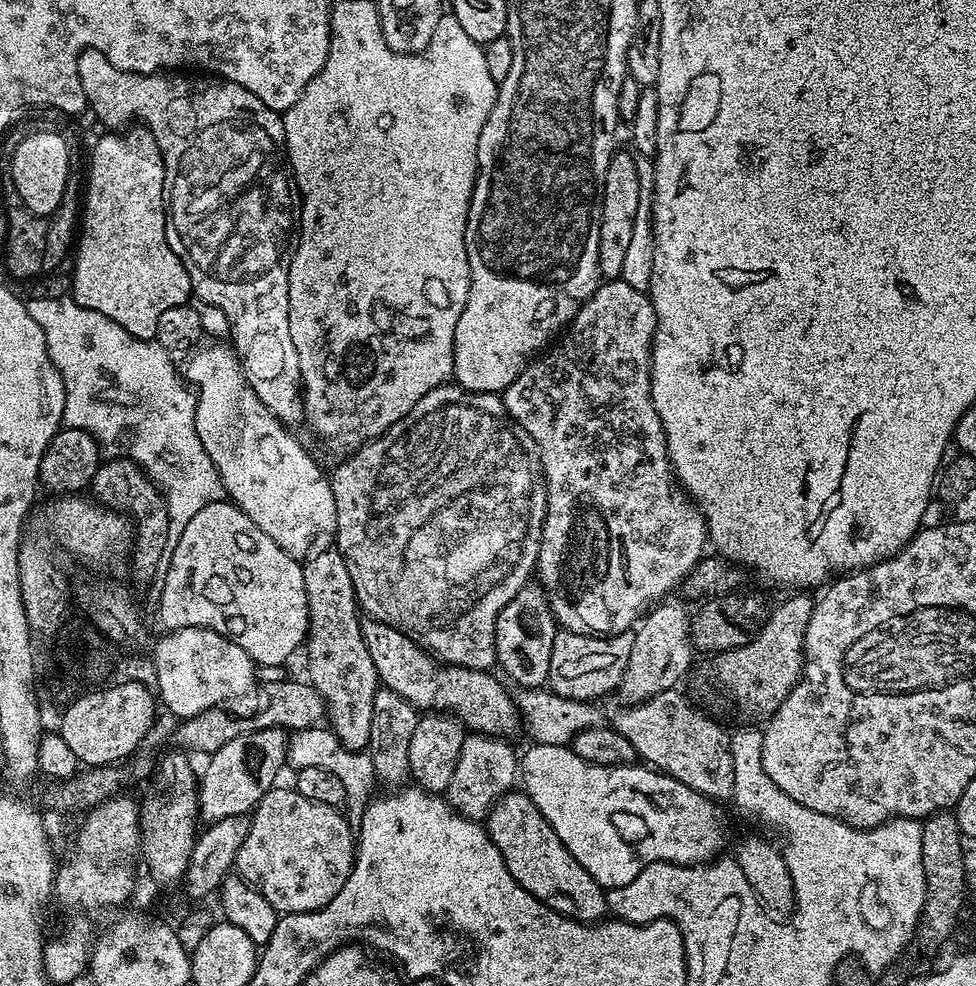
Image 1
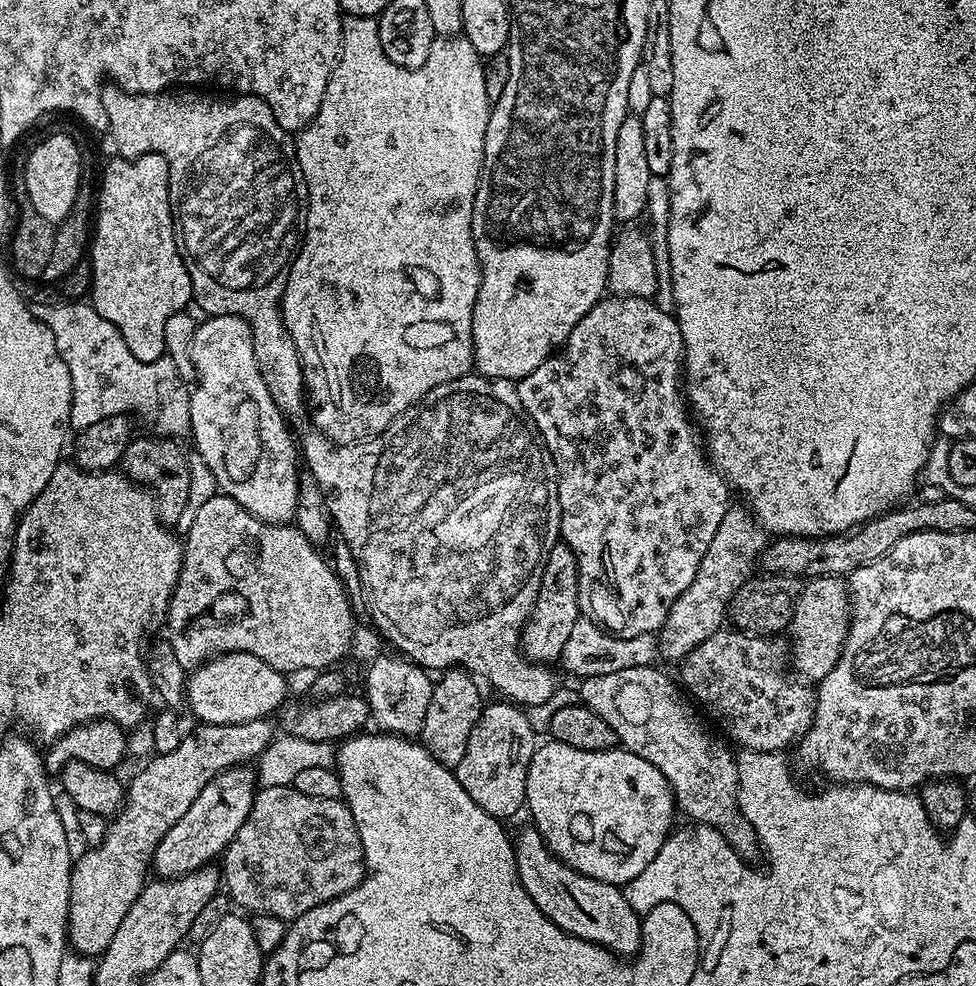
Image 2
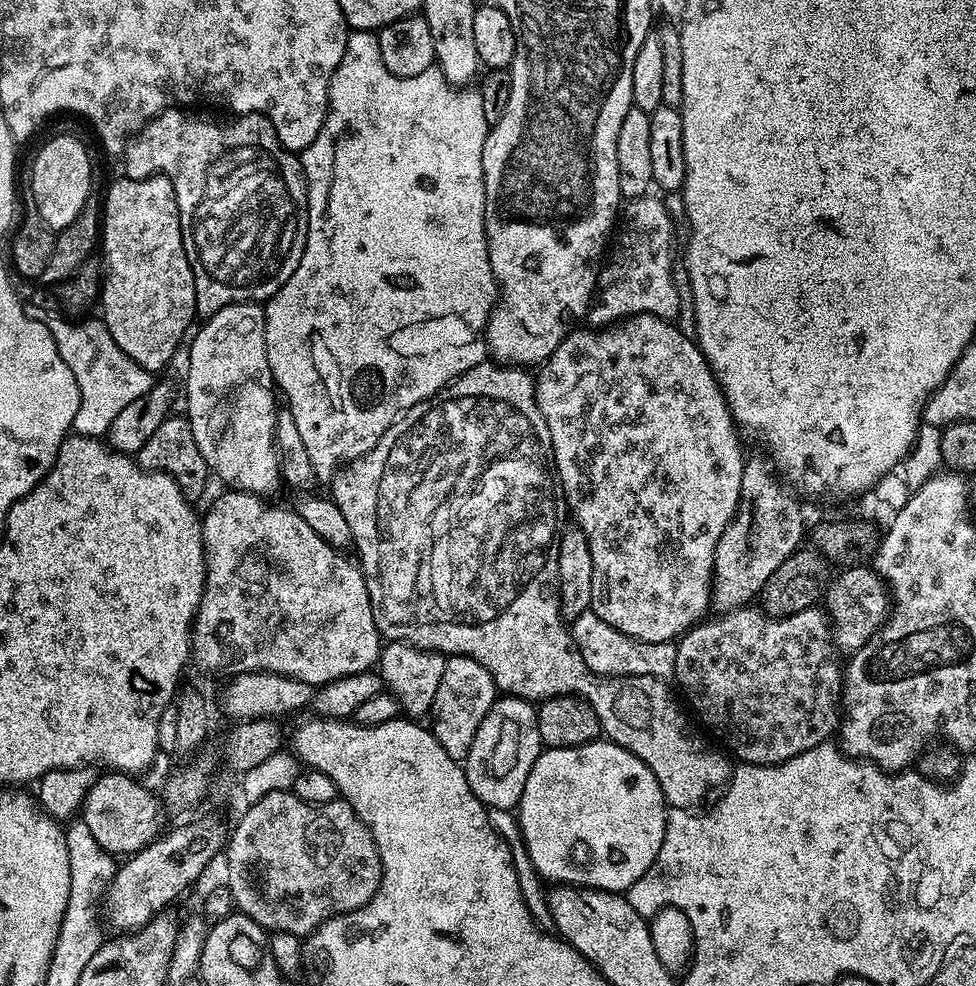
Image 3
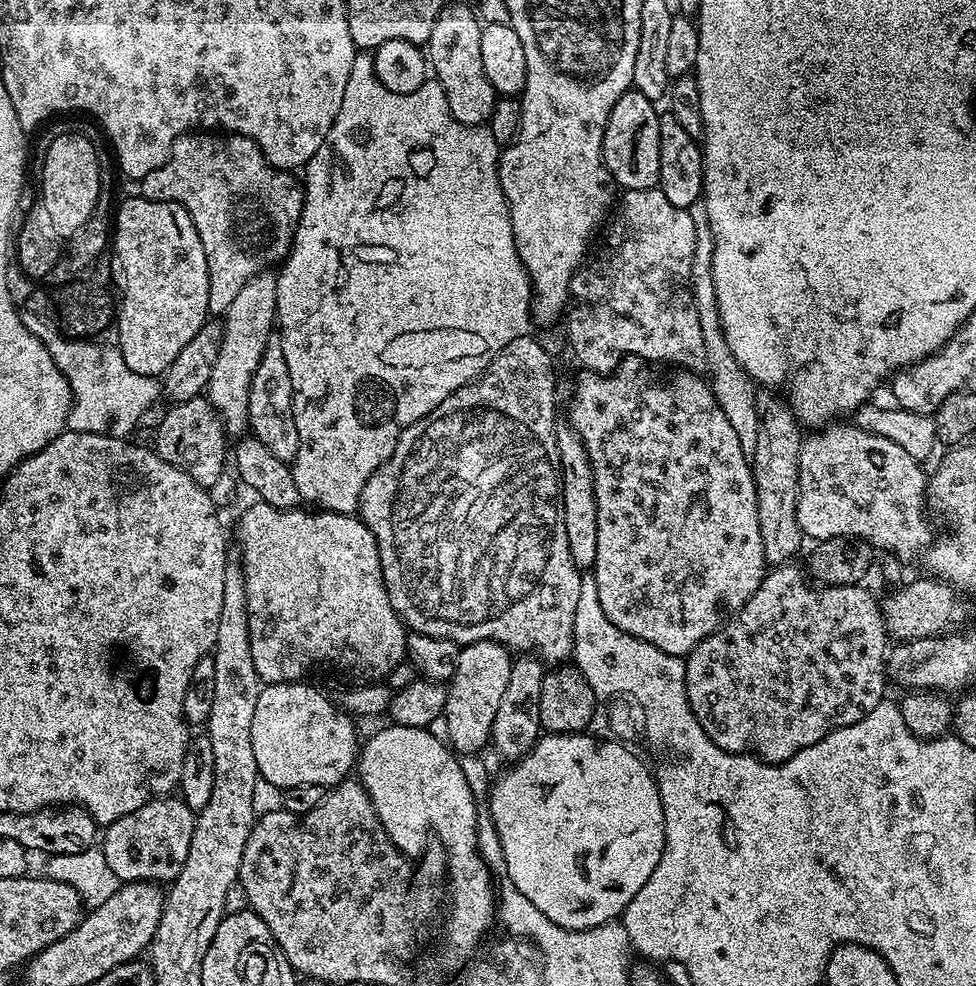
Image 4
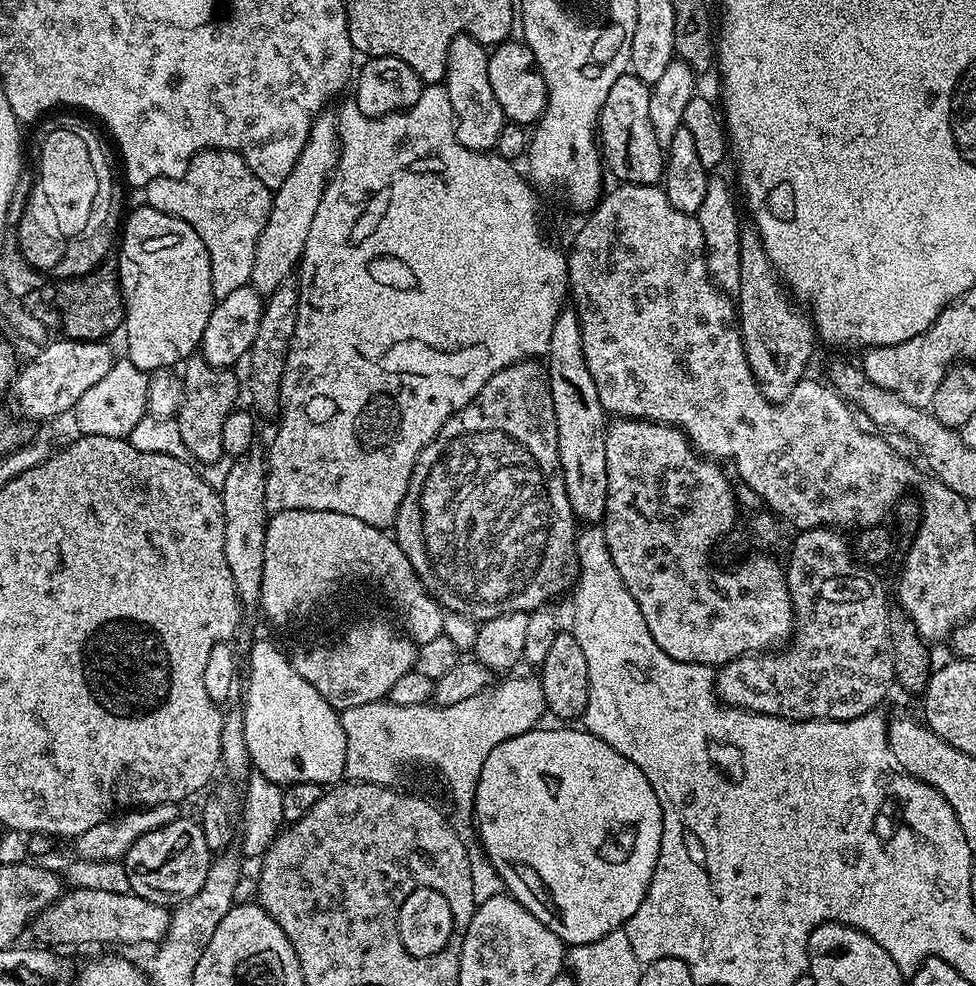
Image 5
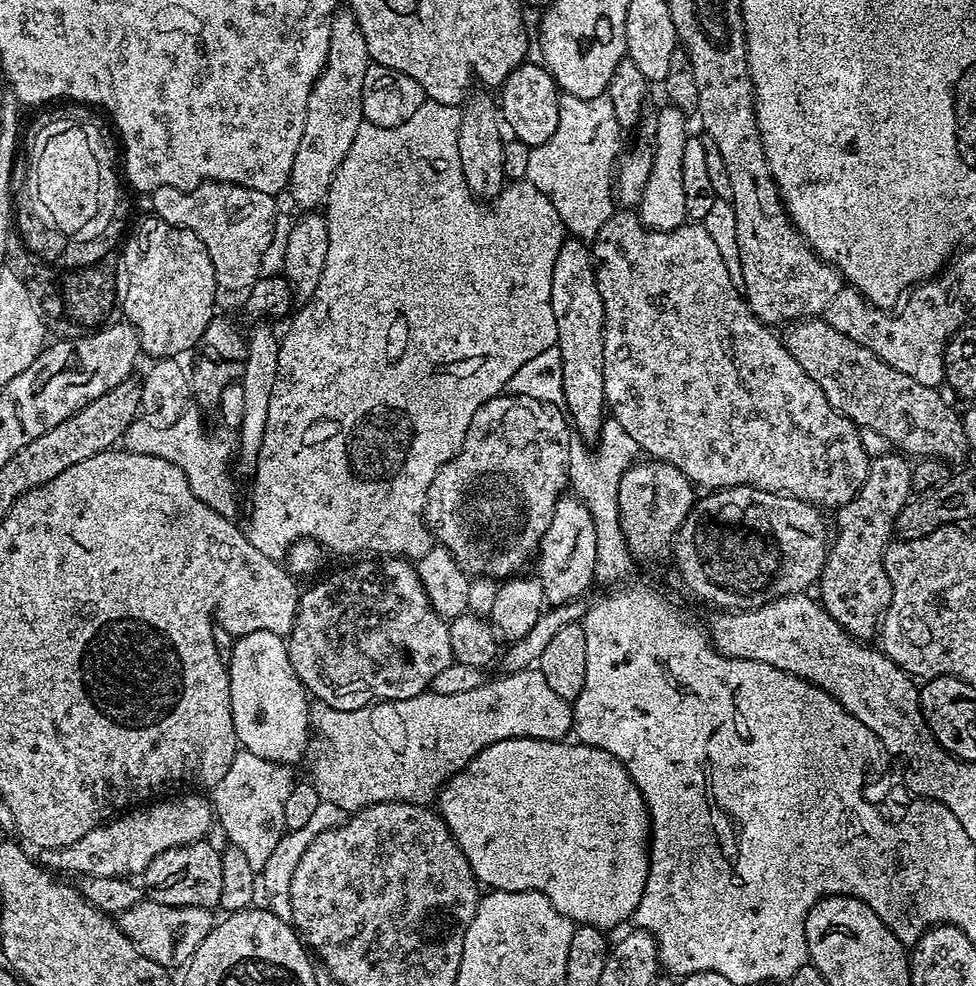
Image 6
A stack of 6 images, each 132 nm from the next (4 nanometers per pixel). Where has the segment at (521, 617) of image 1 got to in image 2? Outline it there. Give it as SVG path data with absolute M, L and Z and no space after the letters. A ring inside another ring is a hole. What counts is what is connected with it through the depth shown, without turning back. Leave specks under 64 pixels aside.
M557 542L548 549L536 601L528 621L520 629L521 652L533 664L555 665L566 646L566 638L570 638L574 622L581 619L580 598L576 595L576 559L568 546L563 542Z

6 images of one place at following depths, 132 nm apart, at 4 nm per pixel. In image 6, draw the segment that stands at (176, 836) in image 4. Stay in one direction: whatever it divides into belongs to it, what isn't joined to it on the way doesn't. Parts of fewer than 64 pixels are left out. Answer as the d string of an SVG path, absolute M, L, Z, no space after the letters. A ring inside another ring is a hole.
M208 842L198 844L187 844L166 850L146 866L142 873L142 888L147 899L165 904L166 906L198 906L199 908L215 909L219 902L219 894L222 887L222 864L219 851L214 850Z

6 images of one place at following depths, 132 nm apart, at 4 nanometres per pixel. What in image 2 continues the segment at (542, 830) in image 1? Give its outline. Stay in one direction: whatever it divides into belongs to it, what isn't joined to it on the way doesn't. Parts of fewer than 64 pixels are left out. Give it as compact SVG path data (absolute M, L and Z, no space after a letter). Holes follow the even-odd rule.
M527 827L514 836L512 850L518 878L534 906L538 906L538 910L566 934L601 944L621 958L635 956L640 951L642 916L632 909L630 902L626 902L623 891L615 884L598 882L574 870L548 849L548 843L536 827Z

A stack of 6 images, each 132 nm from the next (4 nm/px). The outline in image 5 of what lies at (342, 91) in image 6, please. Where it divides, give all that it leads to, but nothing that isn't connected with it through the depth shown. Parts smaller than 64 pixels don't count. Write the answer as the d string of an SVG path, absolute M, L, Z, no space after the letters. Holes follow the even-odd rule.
M322 114L316 119L302 154L298 154L298 162L294 162L294 170L290 170L290 178L286 178L286 182L275 189L268 221L258 238L250 284L265 298L278 290L278 286L289 283L291 276L288 275L297 271L299 262L304 257L306 237L310 235L314 213L318 210L324 185L328 183L334 168L334 149L338 144L337 117L328 115Z

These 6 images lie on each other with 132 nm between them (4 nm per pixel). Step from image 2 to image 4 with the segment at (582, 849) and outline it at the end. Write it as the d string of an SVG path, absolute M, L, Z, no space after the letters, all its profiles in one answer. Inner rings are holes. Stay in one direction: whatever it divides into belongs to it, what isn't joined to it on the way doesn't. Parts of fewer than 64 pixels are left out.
M544 734L537 739L525 756L520 757L511 765L509 772L504 772L496 780L496 785L491 785L489 808L492 811L494 826L497 827L498 837L502 842L502 854L506 854L506 870L510 882L522 890L522 895L530 898L550 922L562 926L566 930L588 930L600 928L603 924L623 917L626 906L646 886L646 878L654 874L654 866L658 866L658 858L662 858L664 849L664 815L660 801L660 786L655 775L647 768L634 753L623 743L608 738L603 744L589 734L573 734L571 736L553 736Z

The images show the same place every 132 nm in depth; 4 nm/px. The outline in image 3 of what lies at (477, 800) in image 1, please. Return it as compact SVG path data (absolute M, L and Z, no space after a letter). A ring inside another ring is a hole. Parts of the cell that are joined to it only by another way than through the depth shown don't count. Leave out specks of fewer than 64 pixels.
M501 695L490 706L486 718L482 718L482 726L478 726L478 734L474 734L474 746L470 746L470 754L463 760L462 767L466 782L470 782L470 790L474 790L474 794L483 802L485 808L512 810L519 805L522 790L526 790L526 778L530 778L530 770L542 751L536 710L537 705L533 701Z

